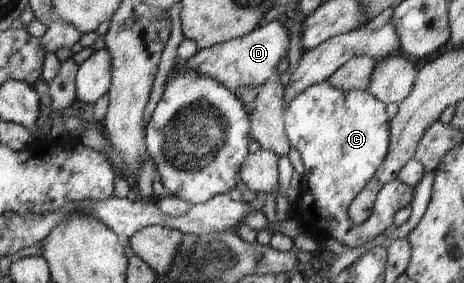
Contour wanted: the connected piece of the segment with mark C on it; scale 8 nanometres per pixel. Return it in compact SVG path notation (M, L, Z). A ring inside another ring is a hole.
M325 80L321 83L305 89L301 95L295 95L291 105L287 107L284 113L284 126L290 147L299 151L305 167L305 174L301 177L300 195L297 205L292 207L298 220L306 232L312 236L318 243L323 239L335 239L347 247L363 247L369 241L385 233L387 229L392 229L393 217L397 211L405 209L411 205L414 188L393 180L387 182L387 185L381 187L377 194L371 217L355 225L348 215L348 207L351 202L359 195L359 192L373 179L377 173L379 165L385 161L387 151L389 151L390 140L390 119L385 112L385 104L380 102L374 95L367 90L343 91Z

